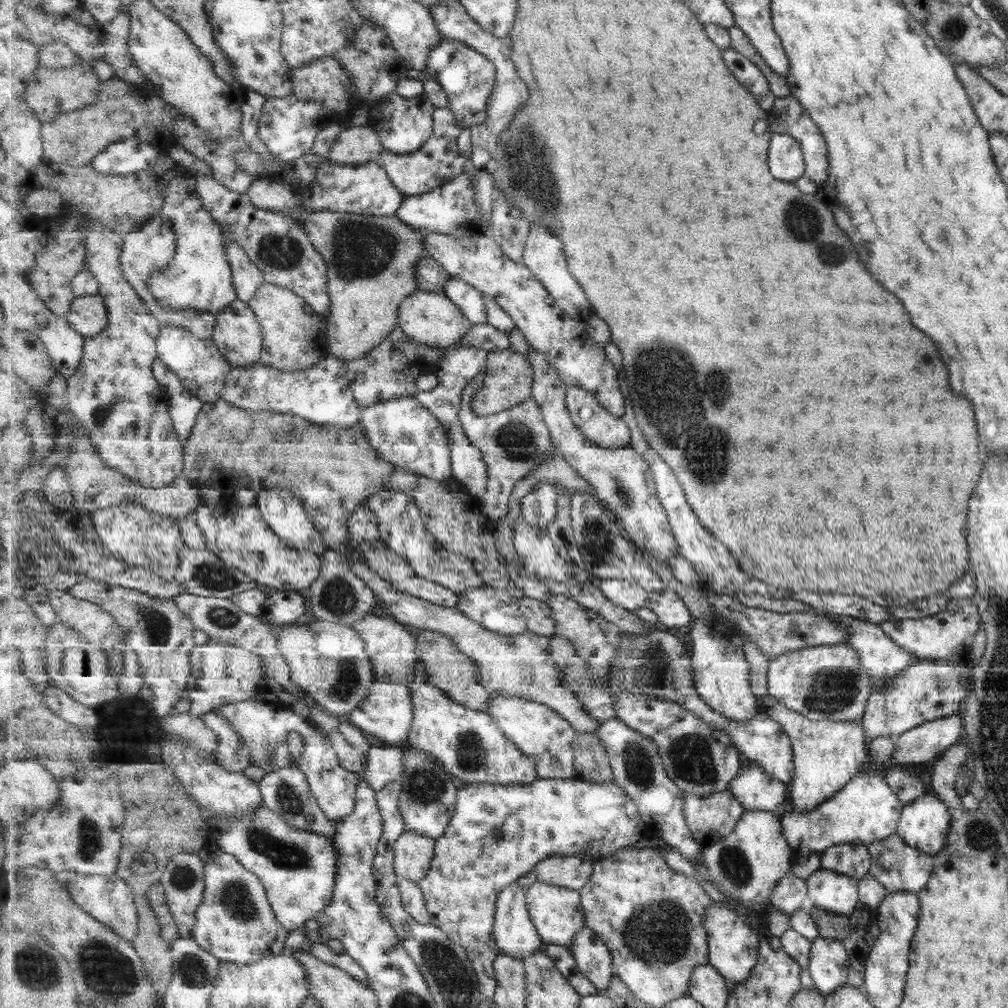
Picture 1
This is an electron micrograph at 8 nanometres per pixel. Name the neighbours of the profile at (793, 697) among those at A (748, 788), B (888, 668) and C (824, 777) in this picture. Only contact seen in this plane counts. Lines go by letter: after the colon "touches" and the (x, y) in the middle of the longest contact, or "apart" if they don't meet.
A: apart
B: touches (859, 662)
C: touches (807, 717)

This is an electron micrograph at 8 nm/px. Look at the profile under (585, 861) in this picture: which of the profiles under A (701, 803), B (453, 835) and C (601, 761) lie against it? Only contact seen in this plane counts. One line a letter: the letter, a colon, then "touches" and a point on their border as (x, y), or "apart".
A: apart
B: touches (564, 855)
C: apart

